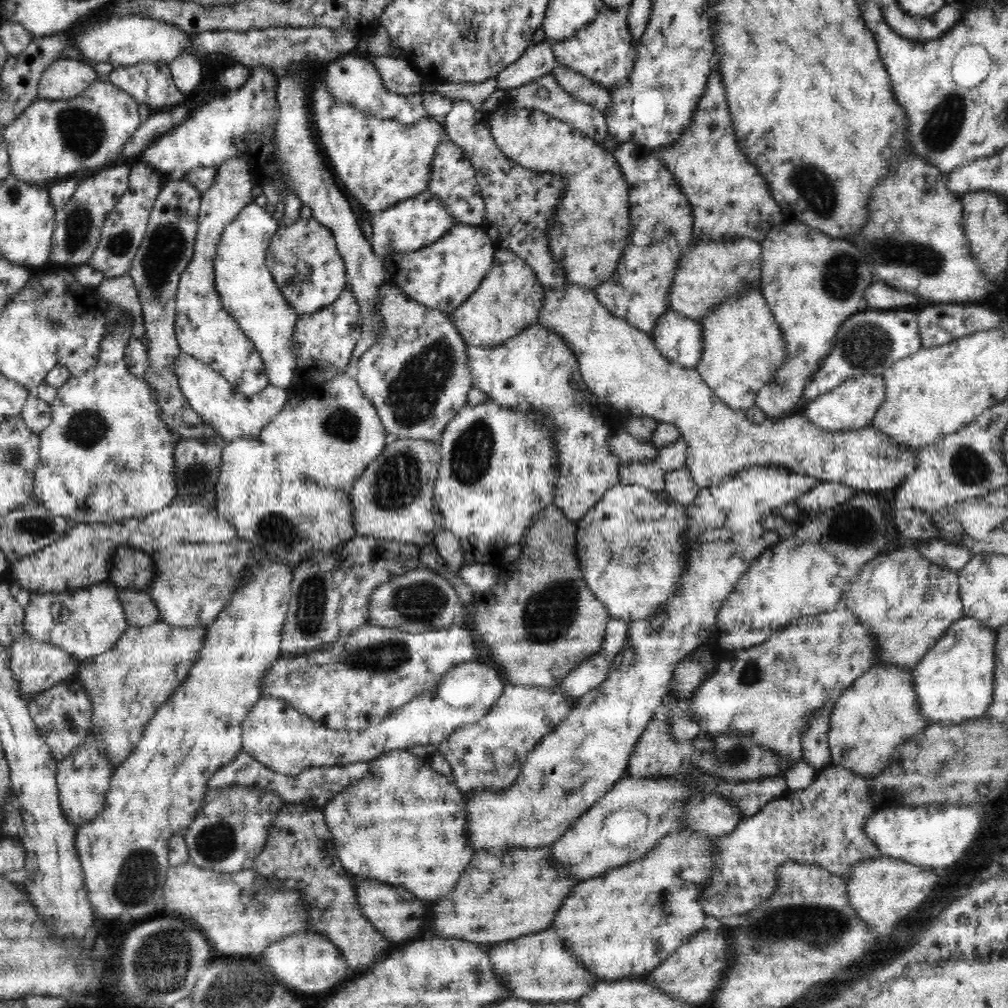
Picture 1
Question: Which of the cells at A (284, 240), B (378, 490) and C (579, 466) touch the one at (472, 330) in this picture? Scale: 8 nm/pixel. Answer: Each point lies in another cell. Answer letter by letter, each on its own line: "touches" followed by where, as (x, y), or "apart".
A: apart
B: apart
C: touches (502, 343)

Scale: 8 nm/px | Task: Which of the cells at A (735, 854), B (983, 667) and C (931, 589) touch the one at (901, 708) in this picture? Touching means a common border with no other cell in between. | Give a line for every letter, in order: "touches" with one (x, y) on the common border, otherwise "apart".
A: touches (851, 770)
B: touches (916, 698)
C: touches (894, 664)

